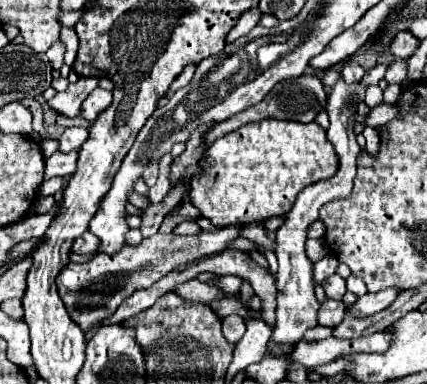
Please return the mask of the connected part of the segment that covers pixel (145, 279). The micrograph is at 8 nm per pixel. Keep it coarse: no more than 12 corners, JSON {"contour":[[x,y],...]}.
{"contour":[[244,225],[156,233],[68,263],[58,293],[80,329],[134,291],[220,253]]}

